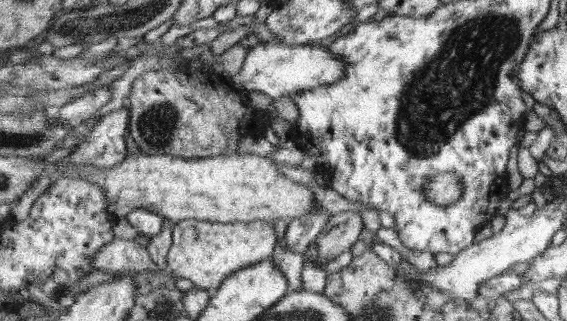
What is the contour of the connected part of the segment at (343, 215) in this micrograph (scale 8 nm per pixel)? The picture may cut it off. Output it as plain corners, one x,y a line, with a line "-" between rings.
346,210
333,215
317,236
319,264
327,264
345,251
351,251
363,227
363,215
357,211

